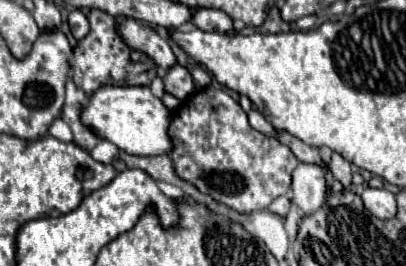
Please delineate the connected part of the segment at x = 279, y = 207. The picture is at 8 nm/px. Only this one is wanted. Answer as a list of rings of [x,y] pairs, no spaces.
[[[282,195],[278,197],[270,207],[268,207],[272,213],[278,213],[278,215],[286,215],[288,209],[290,209],[290,197],[288,195]]]

